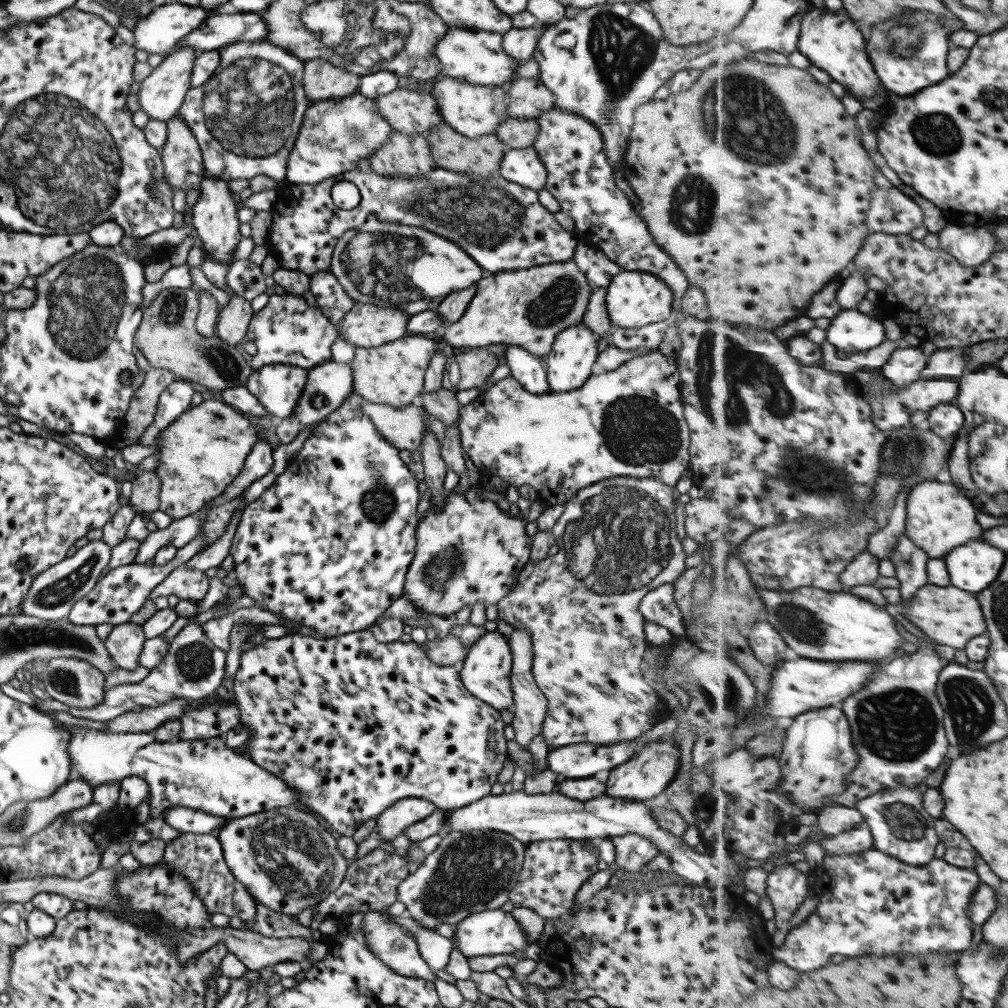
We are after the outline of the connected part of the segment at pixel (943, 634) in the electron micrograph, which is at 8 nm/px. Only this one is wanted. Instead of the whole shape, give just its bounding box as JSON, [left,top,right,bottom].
[902,583,988,649]

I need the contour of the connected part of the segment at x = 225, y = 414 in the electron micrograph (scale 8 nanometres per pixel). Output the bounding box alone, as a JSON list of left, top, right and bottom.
[154,397,257,520]

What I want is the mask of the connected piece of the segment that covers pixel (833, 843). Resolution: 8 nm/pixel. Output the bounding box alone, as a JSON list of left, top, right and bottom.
[821,822,874,855]

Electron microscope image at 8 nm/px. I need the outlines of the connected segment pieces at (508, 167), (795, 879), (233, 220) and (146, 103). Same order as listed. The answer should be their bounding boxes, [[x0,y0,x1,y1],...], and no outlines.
[[497,148,545,190],[767,865,816,930],[191,177,241,267],[136,48,197,121]]

